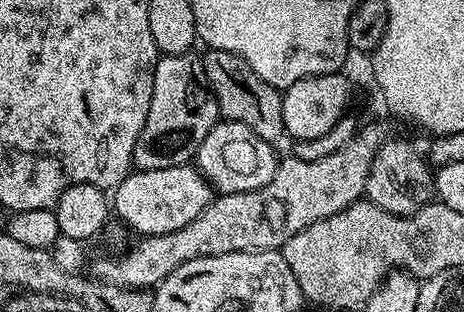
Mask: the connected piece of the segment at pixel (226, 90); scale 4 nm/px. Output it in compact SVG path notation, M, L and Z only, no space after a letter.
M206 49L203 54L205 75L209 88L213 91L213 99L217 102L220 117L227 122L247 124L255 136L263 136L263 140L277 144L280 138L286 137L283 124L282 91L278 87L267 84L238 54L226 50Z

